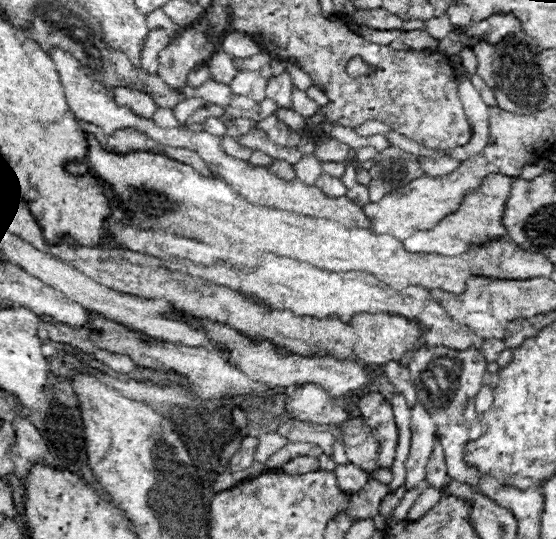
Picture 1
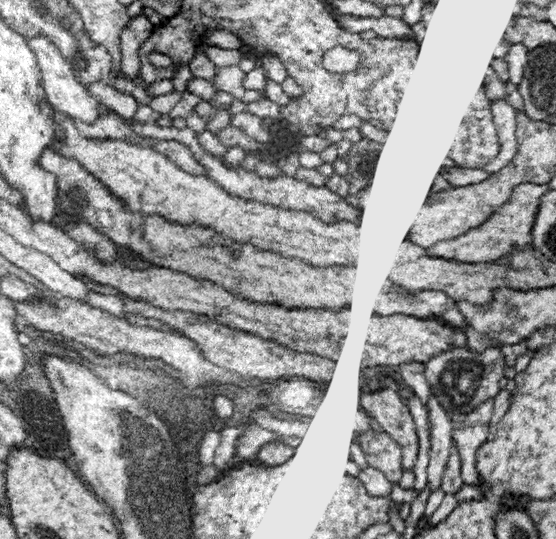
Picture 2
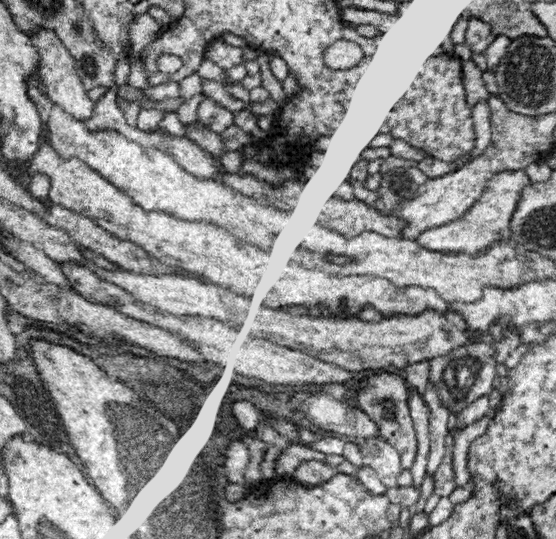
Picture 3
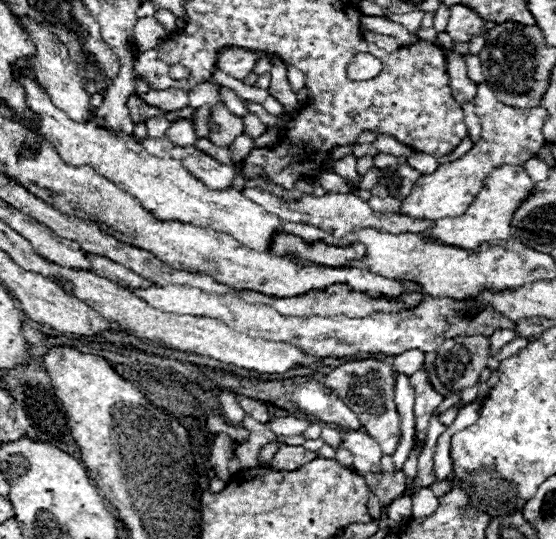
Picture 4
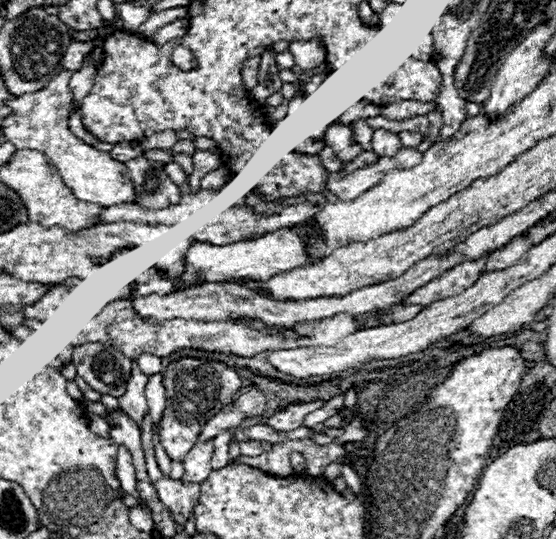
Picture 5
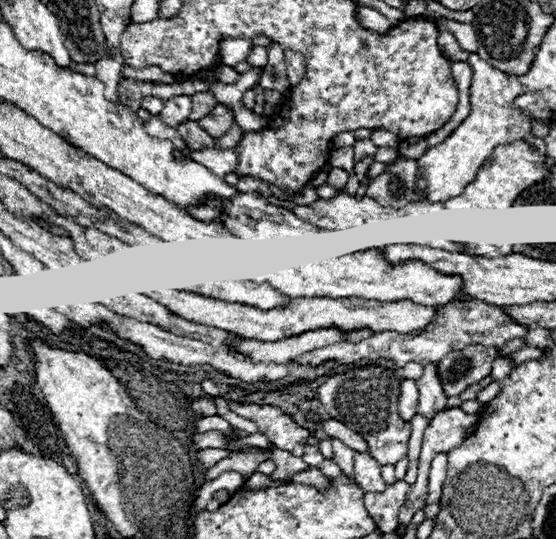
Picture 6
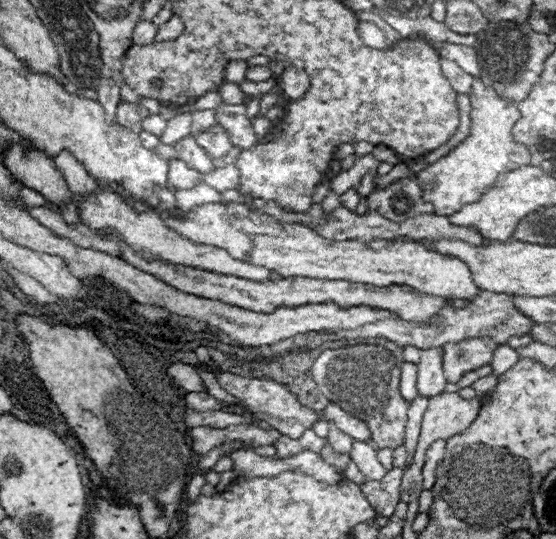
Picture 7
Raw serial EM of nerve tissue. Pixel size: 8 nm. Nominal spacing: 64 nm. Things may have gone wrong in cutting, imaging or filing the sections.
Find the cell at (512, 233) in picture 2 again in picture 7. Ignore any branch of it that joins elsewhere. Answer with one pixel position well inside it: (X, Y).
(524, 191)

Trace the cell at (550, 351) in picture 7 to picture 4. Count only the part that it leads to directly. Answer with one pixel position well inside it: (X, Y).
(515, 347)

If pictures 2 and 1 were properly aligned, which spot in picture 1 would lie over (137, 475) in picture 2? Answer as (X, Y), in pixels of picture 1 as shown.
(150, 480)

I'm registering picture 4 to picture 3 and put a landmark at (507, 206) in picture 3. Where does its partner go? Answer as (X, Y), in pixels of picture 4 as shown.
(505, 204)

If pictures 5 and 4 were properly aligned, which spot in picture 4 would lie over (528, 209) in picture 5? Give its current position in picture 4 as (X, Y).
(34, 202)

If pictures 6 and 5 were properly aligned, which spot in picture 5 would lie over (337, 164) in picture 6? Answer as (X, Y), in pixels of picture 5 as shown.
(211, 167)

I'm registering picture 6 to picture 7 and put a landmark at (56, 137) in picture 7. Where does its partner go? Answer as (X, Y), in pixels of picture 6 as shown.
(53, 109)

